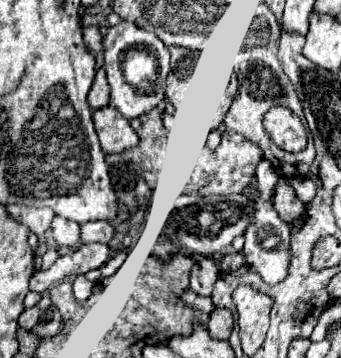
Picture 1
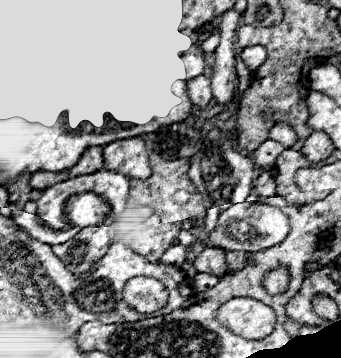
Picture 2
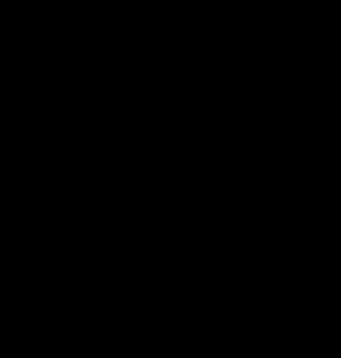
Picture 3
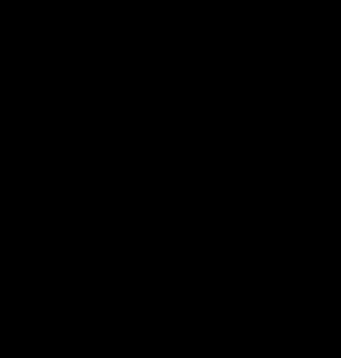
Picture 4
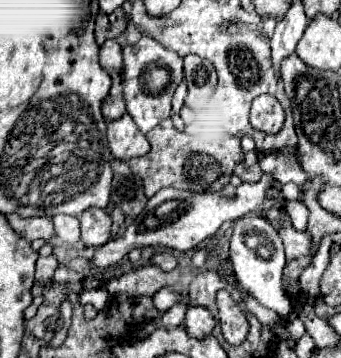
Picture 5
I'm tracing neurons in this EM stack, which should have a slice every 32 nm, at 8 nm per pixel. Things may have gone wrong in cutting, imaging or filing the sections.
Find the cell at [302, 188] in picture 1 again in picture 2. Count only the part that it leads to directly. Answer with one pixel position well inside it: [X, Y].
[203, 281]

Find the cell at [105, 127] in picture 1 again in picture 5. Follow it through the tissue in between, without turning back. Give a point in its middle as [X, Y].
[127, 143]

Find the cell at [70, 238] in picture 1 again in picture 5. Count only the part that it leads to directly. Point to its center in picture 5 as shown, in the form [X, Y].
[67, 228]

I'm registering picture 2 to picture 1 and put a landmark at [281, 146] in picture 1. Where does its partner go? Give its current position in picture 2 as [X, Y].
[159, 282]

